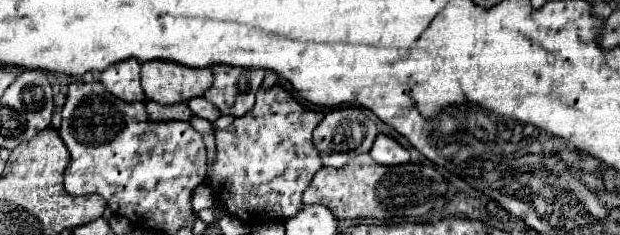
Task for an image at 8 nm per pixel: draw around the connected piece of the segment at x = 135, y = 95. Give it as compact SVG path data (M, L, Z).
M134 58L118 62L108 70L100 72L100 80L104 82L106 90L110 90L116 98L122 98L126 102L146 100L140 86L140 62Z

